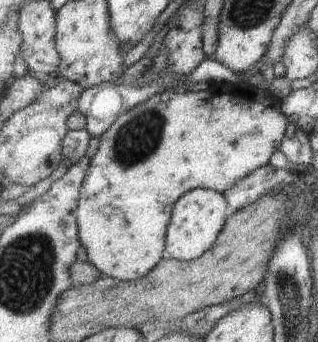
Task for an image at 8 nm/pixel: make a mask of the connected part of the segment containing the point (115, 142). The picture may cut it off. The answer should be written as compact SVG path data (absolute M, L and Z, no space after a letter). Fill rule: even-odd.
M211 82L204 87L187 88L184 90L165 90L155 94L147 101L123 111L109 128L109 131L100 138L100 144L91 160L88 177L85 178L81 190L80 205L78 206L78 226L80 227L81 243L86 249L89 260L100 269L105 276L125 281L137 281L153 271L157 264L167 256L166 238L168 225L172 222L172 213L180 197L197 188L207 188L224 194L230 187L236 185L243 178L255 173L262 167L268 166L274 151L281 149L285 132L288 126L288 117L282 109L282 99L276 97L268 89L262 90L257 86L235 85L225 82Z

